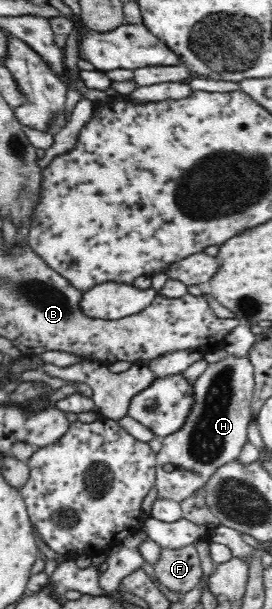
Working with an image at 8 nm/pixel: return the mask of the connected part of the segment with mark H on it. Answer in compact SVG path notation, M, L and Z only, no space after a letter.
M228 355L225 360L216 362L215 364L209 364L208 368L206 368L206 371L198 379L196 379L196 382L193 385L193 397L195 399L195 402L194 404L192 404L192 412L186 417L186 420L184 421L184 424L180 430L177 430L175 433L169 434L168 436L160 439L162 446L156 456L157 476L156 482L154 482L154 486L156 486L158 490L158 499L165 498L172 499L176 502L182 502L185 498L191 497L192 493L195 490L199 490L200 488L202 488L203 484L210 478L212 478L214 474L216 474L216 471L218 470L218 468L220 468L220 466L226 464L227 462L235 461L236 459L238 459L238 456L240 456L240 451L242 450L242 446L244 446L246 442L249 442L249 440L247 439L247 426L250 424L251 421L251 403L254 388L255 380L253 374L253 367L248 357L238 358L232 355Z

